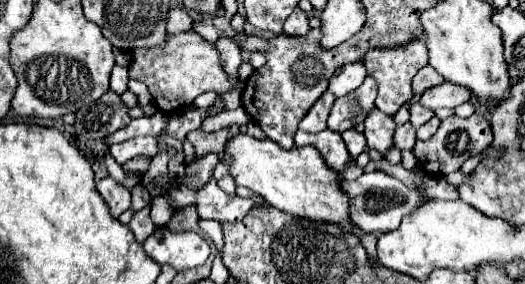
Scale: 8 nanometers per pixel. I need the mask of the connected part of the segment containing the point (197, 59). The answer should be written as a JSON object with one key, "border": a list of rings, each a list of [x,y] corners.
{"border":[[[195,32],[167,34],[163,46],[133,48],[131,64],[129,64],[129,78],[145,82],[151,98],[163,112],[173,112],[181,106],[189,106],[203,92],[215,90],[217,94],[223,94],[229,88],[239,84],[237,78],[229,78],[223,72],[217,48],[213,44],[207,44],[205,40],[199,40]]]}

